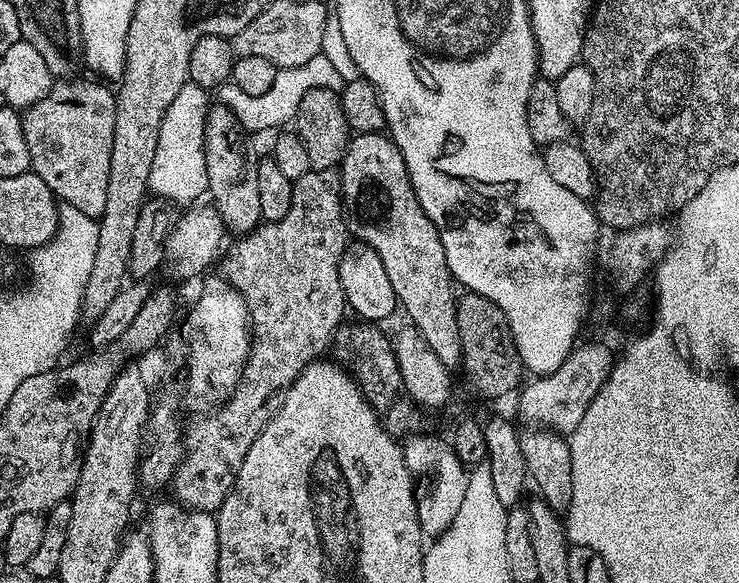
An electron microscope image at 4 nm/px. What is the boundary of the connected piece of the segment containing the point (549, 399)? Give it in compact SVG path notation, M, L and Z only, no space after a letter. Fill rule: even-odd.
M584 344L573 348L571 354L548 376L529 379L519 389L520 416L533 429L547 430L557 434L570 434L582 422L582 414L594 402L598 390L612 373L614 355L604 344ZM528 384L528 385L527 385Z

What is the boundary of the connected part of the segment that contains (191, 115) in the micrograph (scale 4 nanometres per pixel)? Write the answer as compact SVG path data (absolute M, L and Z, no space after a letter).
M184 84L162 118L162 130L158 130L158 150L154 150L154 166L150 170L148 186L159 199L170 200L177 206L191 205L196 202L191 200L200 195L203 197L208 191L204 153L204 127L210 107L208 96L209 93L197 84Z

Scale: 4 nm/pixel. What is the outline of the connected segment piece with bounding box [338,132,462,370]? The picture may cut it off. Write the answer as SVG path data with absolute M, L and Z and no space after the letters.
M384 132L353 135L338 171L349 237L378 250L378 258L382 258L382 266L386 266L390 286L394 286L396 303L412 319L411 327L446 369L459 369L462 342L458 338L458 292L446 266L442 238L438 230L434 230L434 222L426 218L414 194L414 186L398 146L391 135Z

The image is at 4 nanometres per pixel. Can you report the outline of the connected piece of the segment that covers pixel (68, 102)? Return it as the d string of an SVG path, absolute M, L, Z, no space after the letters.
M68 78L63 82L53 83L51 90L46 94L46 98L42 98L37 104L31 104L29 108L23 109L22 119L24 122L24 133L26 134L26 146L30 146L30 162L32 163L31 171L38 174L38 178L42 178L42 182L46 182L46 186L50 186L50 190L56 195L57 201L74 206L74 210L82 210L82 214L93 218L99 218L104 215L106 210L106 186L110 186L110 154L114 150L114 118L116 117L116 92L113 89L108 89L109 85L104 82L97 82L95 84L92 80L80 80L81 78Z

